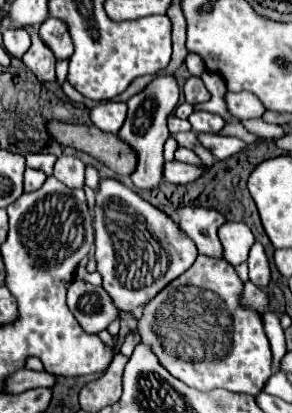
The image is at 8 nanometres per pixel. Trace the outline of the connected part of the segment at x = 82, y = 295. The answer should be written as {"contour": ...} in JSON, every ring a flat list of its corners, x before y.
{"contour":[[80,279,72,281,68,287,68,309,88,335,98,335,108,329,120,313,104,287,96,287]]}

